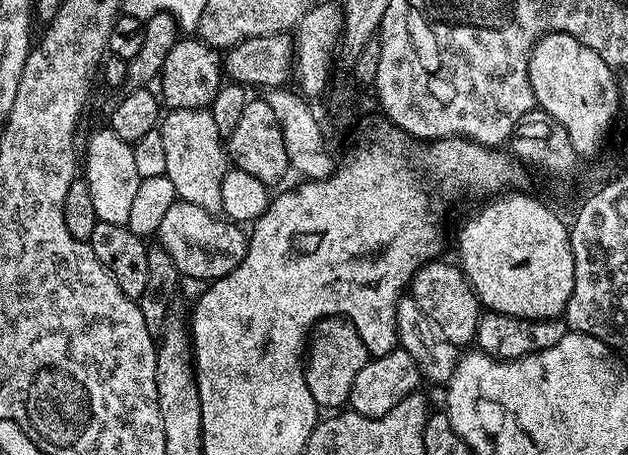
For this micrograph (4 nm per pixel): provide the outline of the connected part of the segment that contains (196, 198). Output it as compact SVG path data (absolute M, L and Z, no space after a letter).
M173 108L163 117L158 130L166 150L164 176L179 199L216 214L222 206L222 178L230 171L225 137L220 135L214 114L208 108Z

